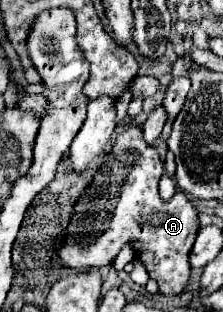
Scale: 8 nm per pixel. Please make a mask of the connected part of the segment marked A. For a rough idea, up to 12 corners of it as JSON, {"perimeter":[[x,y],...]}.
{"perimeter":[[119,134],[73,210],[61,264],[105,266],[125,242],[167,296],[189,282],[199,220],[159,198],[163,162]]}

